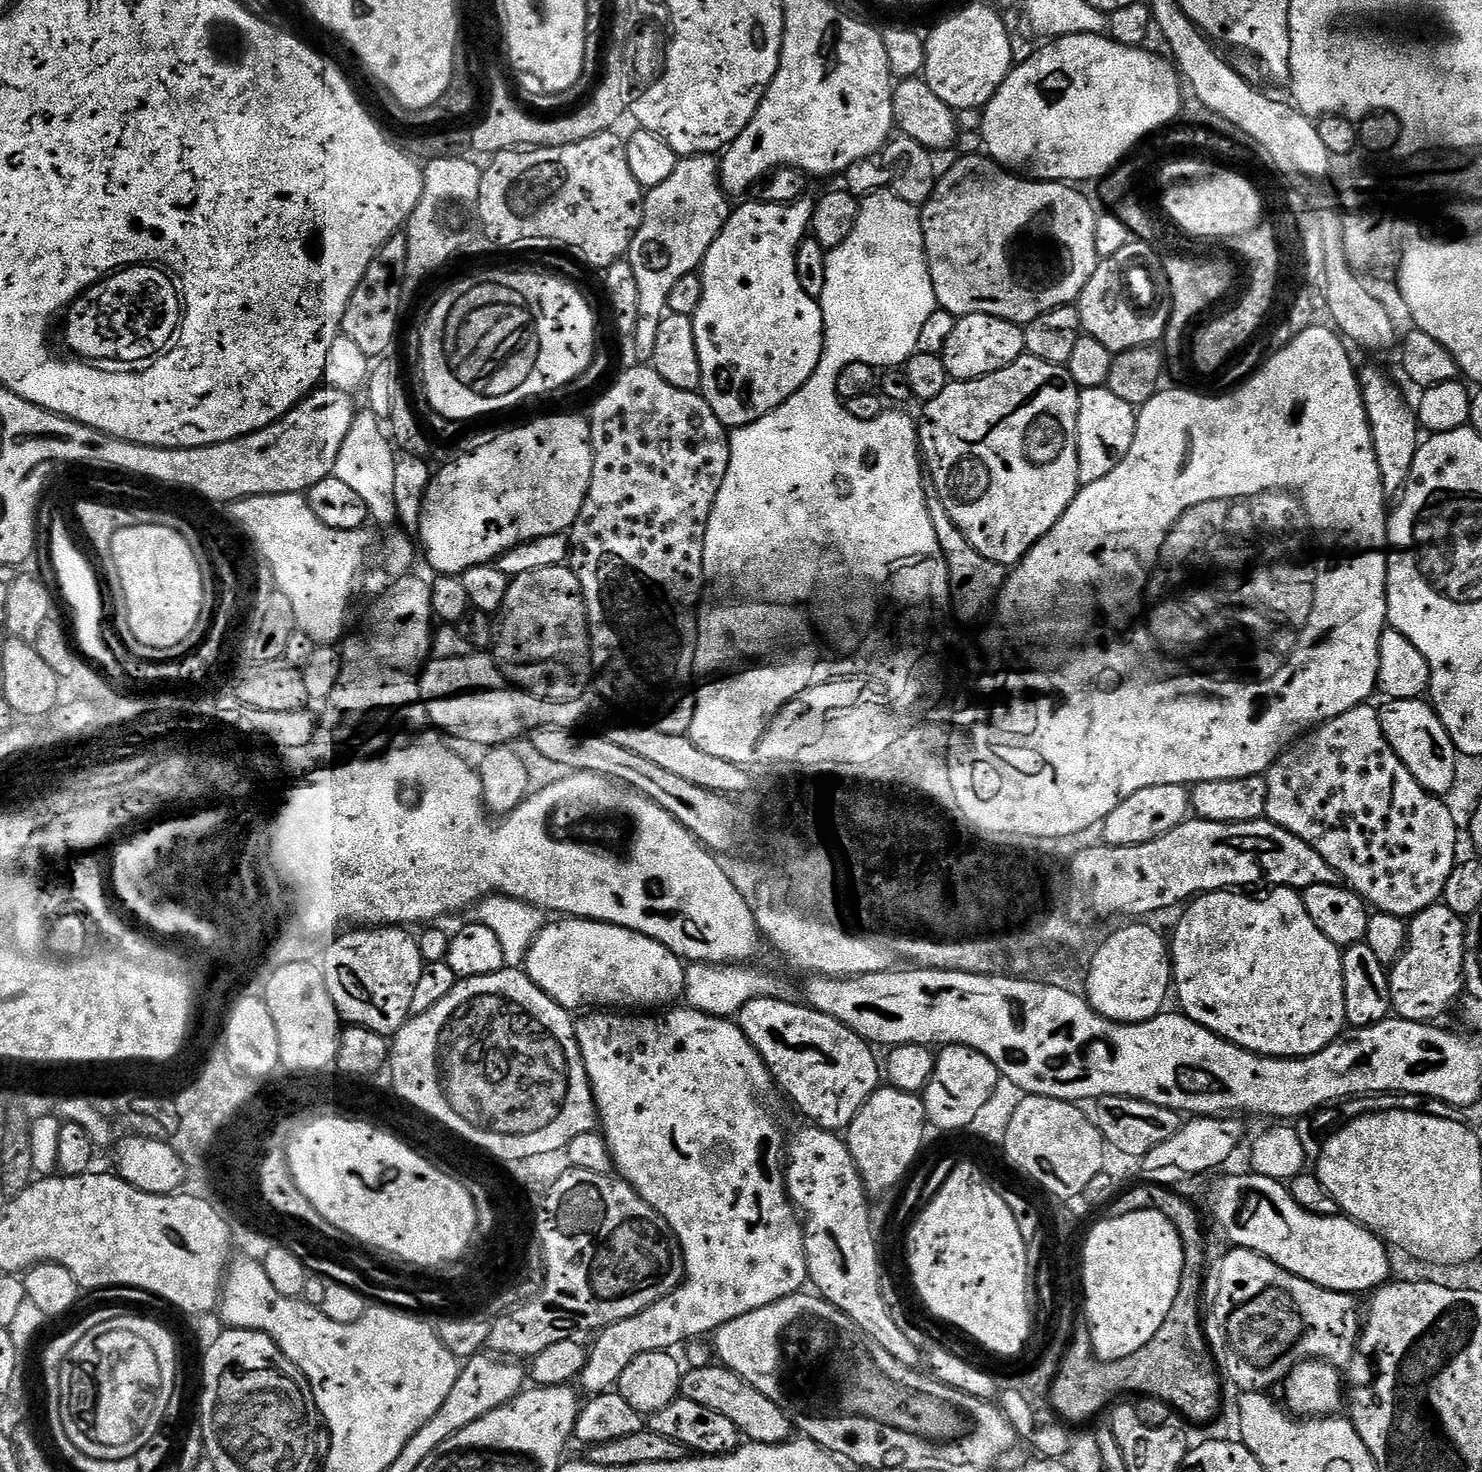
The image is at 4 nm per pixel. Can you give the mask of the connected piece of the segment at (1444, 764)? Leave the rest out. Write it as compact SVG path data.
M1427 699L1388 700L1385 705L1385 708L1379 709L1379 714L1382 722L1382 734L1386 734L1386 742L1390 742L1394 754L1398 754L1398 758L1404 763L1406 770L1410 770L1412 777L1427 792L1431 792L1433 796L1445 797L1451 790L1451 786L1454 785L1455 760L1458 755L1446 726L1442 726L1438 714L1432 709L1431 703Z

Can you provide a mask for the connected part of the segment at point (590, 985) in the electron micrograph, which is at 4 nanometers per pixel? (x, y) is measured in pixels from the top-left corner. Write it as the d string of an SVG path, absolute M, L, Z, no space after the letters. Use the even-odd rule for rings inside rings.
M564 918L561 924L549 923L537 934L526 955L529 978L554 1002L563 1008L575 1010L652 1010L684 993L687 969L681 957L673 954L657 940L646 938L628 928L600 924L597 920Z

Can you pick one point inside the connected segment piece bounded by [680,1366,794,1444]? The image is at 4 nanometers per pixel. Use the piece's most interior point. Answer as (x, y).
(759, 1421)

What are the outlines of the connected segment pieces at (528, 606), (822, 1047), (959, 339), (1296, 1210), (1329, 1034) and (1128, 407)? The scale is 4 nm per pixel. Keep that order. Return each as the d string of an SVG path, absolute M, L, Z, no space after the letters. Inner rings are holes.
M550 566L546 570L530 570L530 574L513 576L508 581L506 602L498 613L500 629L496 632L494 656L511 683L525 692L551 700L578 698L590 684L590 645L588 643L588 611L584 605L582 586L568 566Z
M759 996L738 1013L740 1028L750 1038L758 1054L772 1072L777 1089L781 1088L796 1103L805 1121L827 1132L843 1133L854 1122L858 1110L882 1084L882 1064L876 1061L873 1045L842 1022L808 1007L807 1003L791 1004L785 998Z
M994 314L961 316L956 321L954 331L950 333L942 355L949 381L986 378L986 374L994 374L1013 364L1019 356L1025 355L1024 329Z
M1255 1174L1248 1176L1228 1176L1216 1192L1216 1220L1220 1228L1232 1239L1237 1248L1249 1248L1262 1254L1267 1260L1273 1260L1282 1270L1314 1282L1326 1290L1349 1294L1371 1294L1381 1284L1389 1283L1388 1252L1383 1240L1375 1236L1369 1228L1364 1228L1356 1220L1349 1220L1343 1214L1319 1216L1310 1214L1294 1202L1291 1191L1281 1181L1274 1178L1262 1178Z
M1279 886L1273 887L1272 892L1265 900L1255 900L1252 896L1244 896L1248 894L1241 894L1236 890L1221 890L1219 892L1205 892L1193 899L1191 903L1187 905L1185 910L1185 916L1181 920L1181 924L1177 926L1176 930L1171 933L1170 936L1170 955L1172 958L1172 979L1174 981L1174 996L1180 999L1180 1005L1178 1005L1179 1011L1190 1017L1194 1022L1198 1022L1206 1030L1210 1030L1214 1034L1218 1034L1223 1040L1229 1040L1232 1044L1237 1044L1240 1048L1245 1048L1247 1052L1255 1052L1256 1055L1265 1058L1303 1058L1306 1056L1313 1056L1318 1054L1326 1046L1330 1046L1334 1041L1341 1039L1342 1033L1345 1031L1348 1024L1346 1018L1346 986L1344 985L1344 957L1342 955L1342 949L1338 947L1334 942L1330 942L1330 938L1326 938L1326 934L1322 934L1322 930L1318 930L1318 926L1314 926L1313 920L1310 918L1310 914L1306 914L1306 906L1304 905L1304 897L1297 889L1294 888L1281 888Z
M1107 386L1103 388L1086 388L1080 393L1078 402L1078 478L1081 485L1098 482L1098 478L1106 478L1126 454L1130 454L1130 446L1134 446L1136 433L1137 409L1131 404L1122 402L1118 394L1114 394Z

